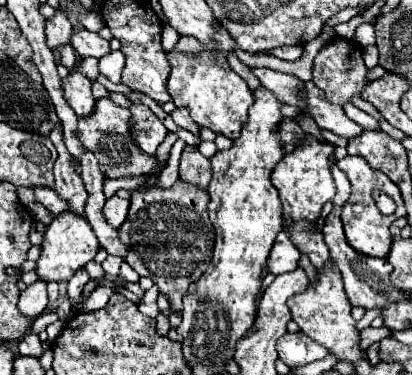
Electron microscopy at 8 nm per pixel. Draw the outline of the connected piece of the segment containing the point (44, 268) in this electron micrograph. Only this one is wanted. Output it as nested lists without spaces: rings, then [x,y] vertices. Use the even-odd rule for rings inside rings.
[[[63,212],[59,218],[55,218],[47,226],[43,242],[45,244],[41,248],[41,256],[35,268],[35,274],[43,282],[67,282],[79,268],[83,268],[89,260],[93,260],[99,250],[99,240],[93,234],[89,222],[73,212]]]

